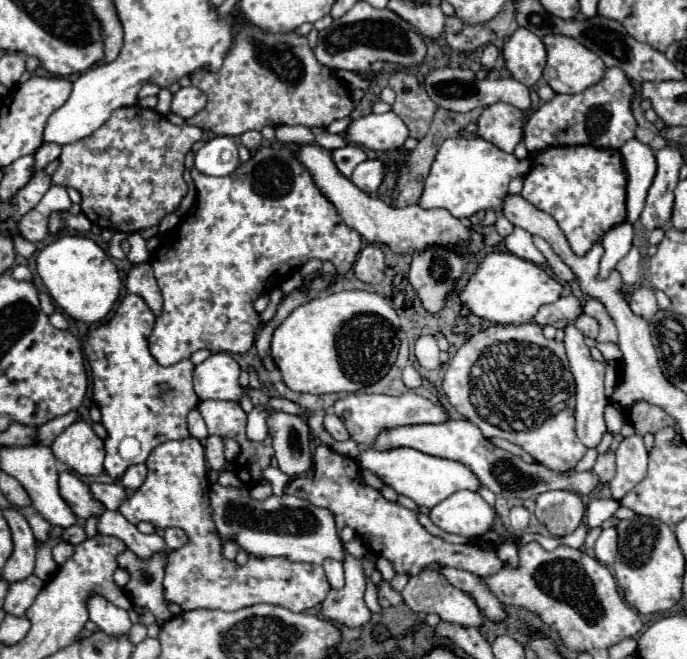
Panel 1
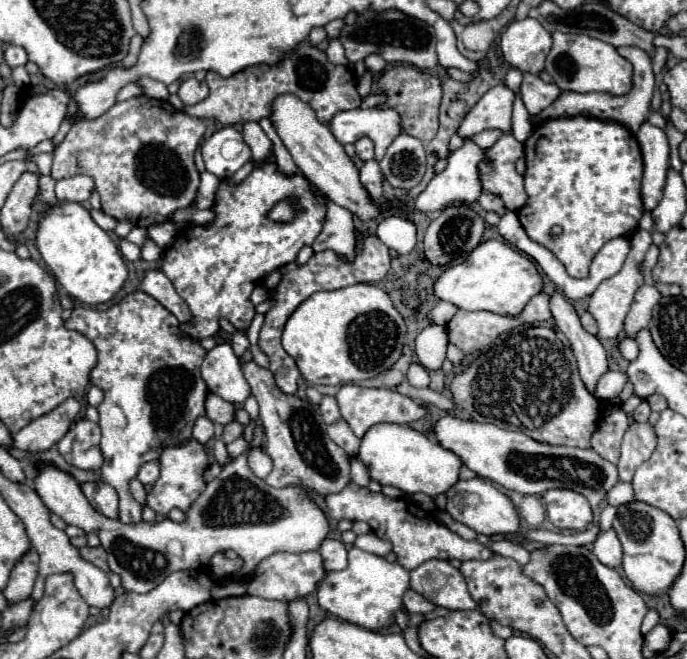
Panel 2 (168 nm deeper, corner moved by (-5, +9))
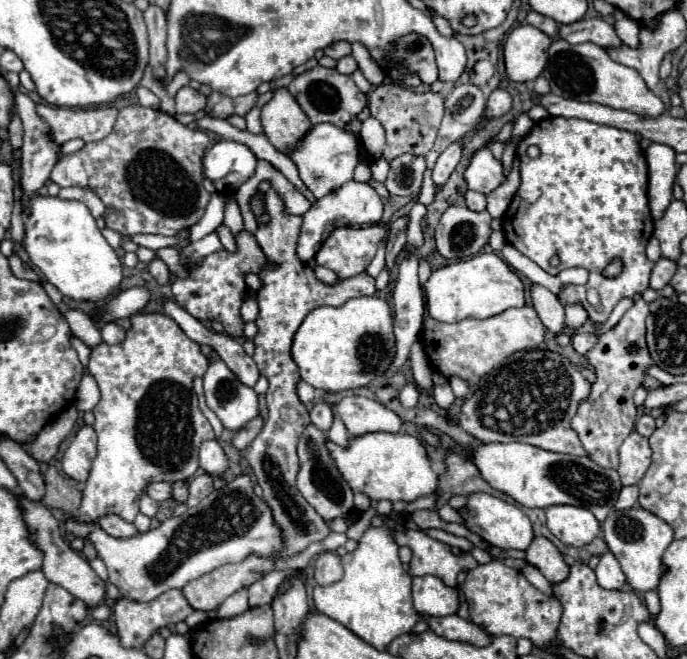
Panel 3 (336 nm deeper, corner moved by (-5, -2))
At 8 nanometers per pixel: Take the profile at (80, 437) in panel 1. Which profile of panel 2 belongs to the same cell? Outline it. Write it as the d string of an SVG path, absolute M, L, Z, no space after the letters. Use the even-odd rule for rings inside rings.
M78 420L56 444L64 460L82 470L100 470L104 456L100 452L100 428L90 420Z

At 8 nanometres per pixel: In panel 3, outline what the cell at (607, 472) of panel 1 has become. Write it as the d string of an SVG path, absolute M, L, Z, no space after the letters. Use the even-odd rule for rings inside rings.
M638 299L624 313L620 323L610 331L602 333L598 337L598 343L584 355L586 363L596 373L596 381L592 383L588 399L580 403L570 425L580 437L584 449L590 453L590 459L600 467L610 467L610 469L618 467L618 447L634 431L638 409L632 401L632 395L636 387L642 385L646 369L652 365L644 339L646 317L648 317L648 303L644 299Z

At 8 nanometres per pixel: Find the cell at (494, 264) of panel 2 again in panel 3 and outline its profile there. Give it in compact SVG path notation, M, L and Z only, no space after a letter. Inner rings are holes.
M480 253L472 259L434 269L430 279L424 283L424 297L428 315L432 319L442 323L456 323L468 317L486 319L510 307L522 307L524 285L496 253Z

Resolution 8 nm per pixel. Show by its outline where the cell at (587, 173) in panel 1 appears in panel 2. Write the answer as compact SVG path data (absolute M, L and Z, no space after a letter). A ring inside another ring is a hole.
M586 116L548 120L538 124L526 140L524 186L528 194L528 204L518 210L518 216L528 236L552 250L552 254L566 266L566 272L572 278L584 278L588 276L590 262L604 246L604 242L616 236L628 236L636 230L642 216L640 180L642 154L634 134L628 132L624 126ZM552 226L562 226L562 234L552 236Z

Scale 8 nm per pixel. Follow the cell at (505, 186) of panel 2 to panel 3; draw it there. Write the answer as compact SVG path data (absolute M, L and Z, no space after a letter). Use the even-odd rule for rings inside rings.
M488 147L478 149L464 171L464 179L468 183L468 189L474 189L478 193L490 193L498 185L502 185L506 179L502 175L502 163L494 159Z

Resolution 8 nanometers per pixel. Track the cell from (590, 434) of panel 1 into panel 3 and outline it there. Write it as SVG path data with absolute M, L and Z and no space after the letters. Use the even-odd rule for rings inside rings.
M536 283L530 285L530 297L532 297L532 307L536 309L544 327L550 333L560 333L564 329L564 307L558 301L558 297L546 287Z

